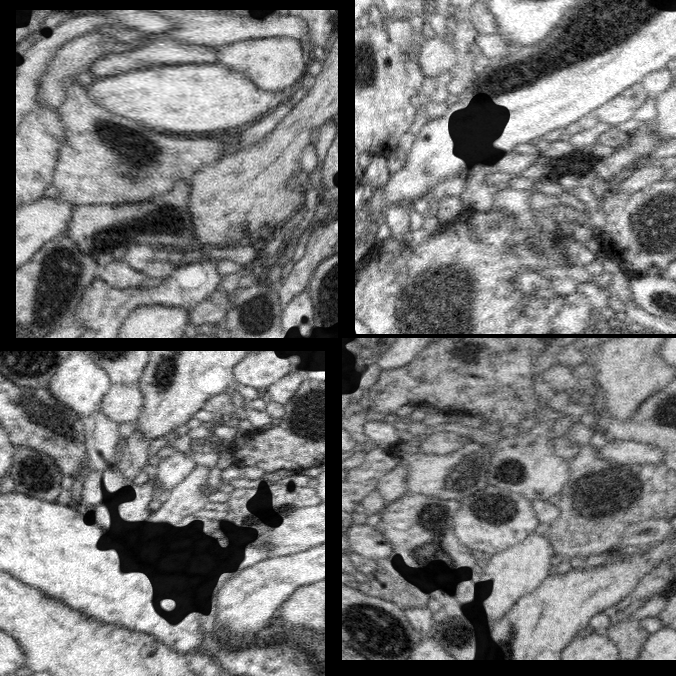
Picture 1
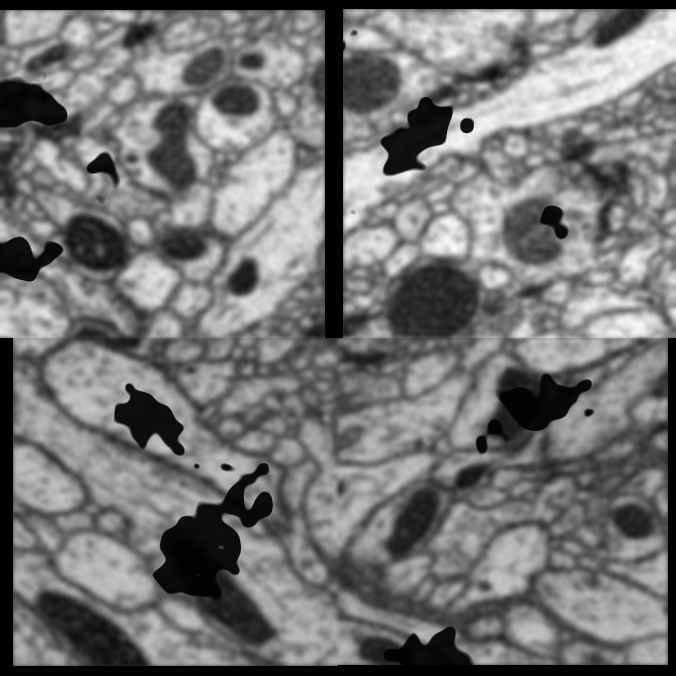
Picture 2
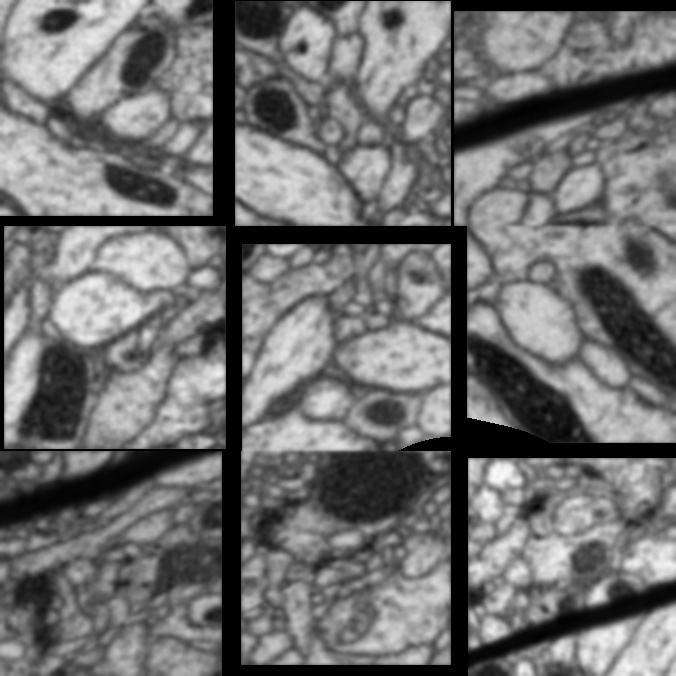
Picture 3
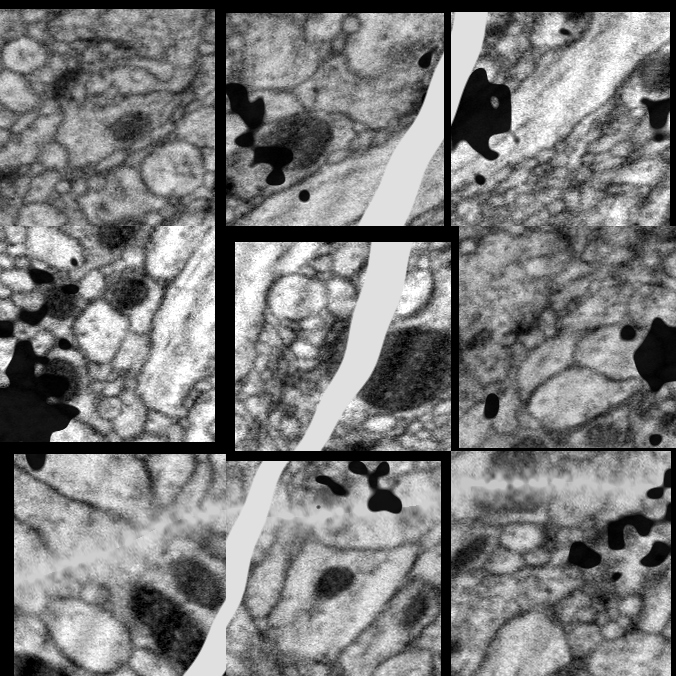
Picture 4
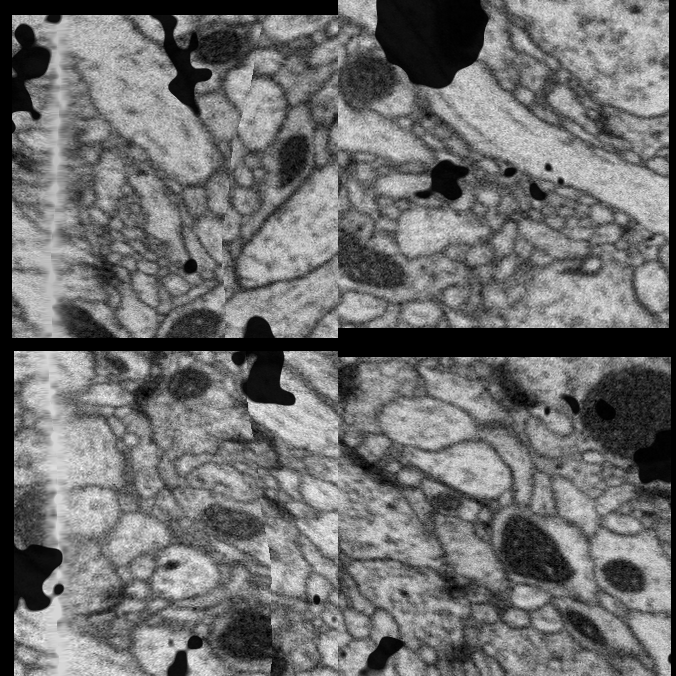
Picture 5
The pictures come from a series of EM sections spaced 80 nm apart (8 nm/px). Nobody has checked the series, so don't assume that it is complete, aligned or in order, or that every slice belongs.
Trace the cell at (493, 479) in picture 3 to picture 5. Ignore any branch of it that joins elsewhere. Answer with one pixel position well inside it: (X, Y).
(318, 495)

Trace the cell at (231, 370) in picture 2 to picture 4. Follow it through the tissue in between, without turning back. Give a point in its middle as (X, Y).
(170, 469)

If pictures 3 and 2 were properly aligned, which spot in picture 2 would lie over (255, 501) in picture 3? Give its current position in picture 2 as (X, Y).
(306, 314)

